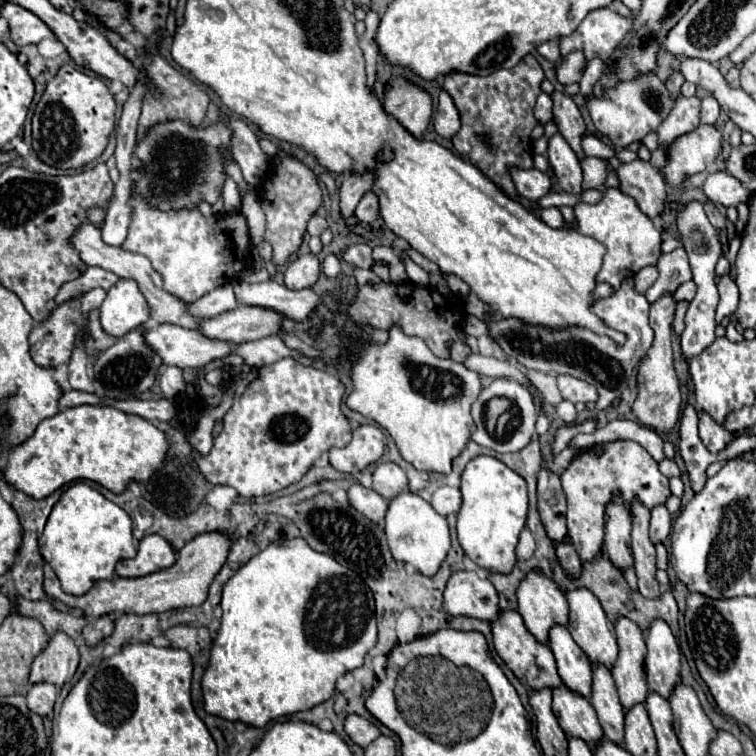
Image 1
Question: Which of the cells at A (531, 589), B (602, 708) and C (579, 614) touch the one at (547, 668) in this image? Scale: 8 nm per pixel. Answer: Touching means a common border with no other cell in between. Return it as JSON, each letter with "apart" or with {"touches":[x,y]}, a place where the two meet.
{"A":{"touches":[529,630]},"B":"apart","C":"apart"}

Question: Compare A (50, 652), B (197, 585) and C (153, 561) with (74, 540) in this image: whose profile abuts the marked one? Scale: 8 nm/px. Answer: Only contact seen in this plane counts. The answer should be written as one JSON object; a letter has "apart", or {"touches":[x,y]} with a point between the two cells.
{"A":"apart","B":{"touches":[70,593]},"C":{"touches":[126,559]}}

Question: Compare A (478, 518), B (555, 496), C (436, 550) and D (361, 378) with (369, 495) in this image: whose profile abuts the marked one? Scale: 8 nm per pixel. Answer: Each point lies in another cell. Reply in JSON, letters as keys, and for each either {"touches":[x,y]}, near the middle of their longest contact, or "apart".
{"A":"apart","B":"apart","C":{"touches":[385,512]},"D":"apart"}

